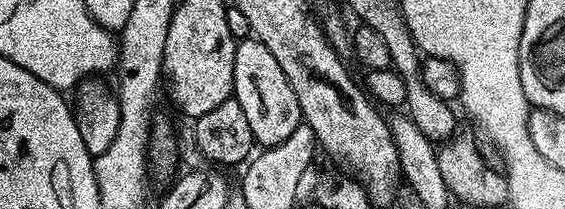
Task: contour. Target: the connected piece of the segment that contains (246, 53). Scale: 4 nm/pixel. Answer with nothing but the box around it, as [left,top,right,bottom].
[232,37,302,148]

